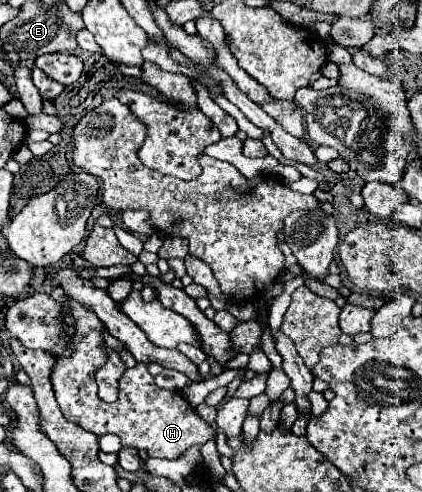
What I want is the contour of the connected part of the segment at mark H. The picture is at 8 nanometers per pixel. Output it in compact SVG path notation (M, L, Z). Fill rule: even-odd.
M70 299L70 313L66 321L74 325L74 337L70 357L58 357L52 373L52 385L56 391L58 405L64 417L94 435L114 433L122 439L122 447L134 447L136 451L146 451L148 457L178 459L192 445L202 447L206 441L216 437L216 431L196 415L196 411L184 401L180 391L164 391L156 387L154 377L148 373L144 363L138 363L120 379L120 395L114 403L104 403L98 397L98 387L94 381L94 371L106 361L106 351L102 349L104 325L94 313L84 309L78 301Z

